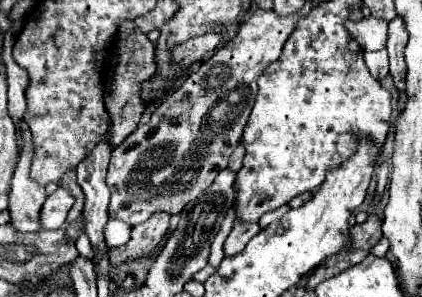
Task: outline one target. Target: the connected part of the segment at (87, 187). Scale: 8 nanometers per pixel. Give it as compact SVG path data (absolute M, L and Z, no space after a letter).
M105 135L99 141L99 145L77 167L77 185L83 189L83 195L85 195L85 203L83 203L83 219L87 221L85 231L91 239L91 245L101 249L101 257L97 263L101 273L109 271L107 247L103 241L103 227L109 221L107 217L109 189L105 183L109 157L111 157L109 135Z

